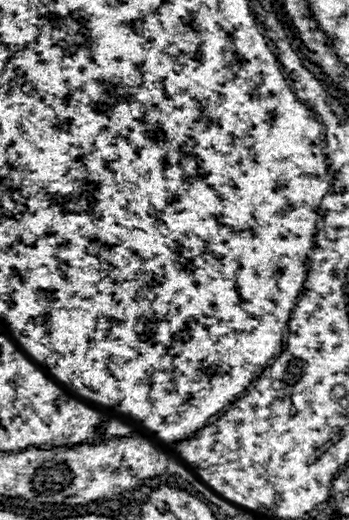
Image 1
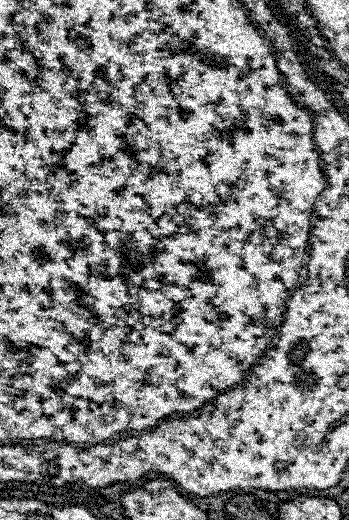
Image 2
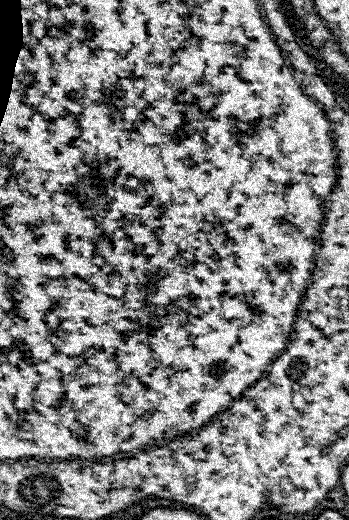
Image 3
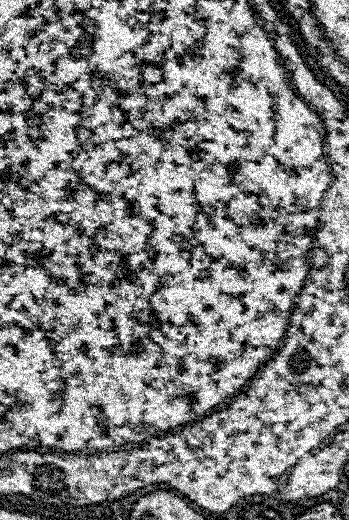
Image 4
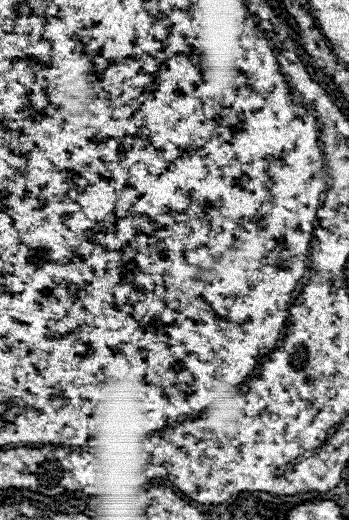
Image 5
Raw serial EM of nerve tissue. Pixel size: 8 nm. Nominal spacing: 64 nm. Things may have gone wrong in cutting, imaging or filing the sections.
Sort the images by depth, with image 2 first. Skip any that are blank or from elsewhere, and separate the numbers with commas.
2, 5, 4, 1, 3

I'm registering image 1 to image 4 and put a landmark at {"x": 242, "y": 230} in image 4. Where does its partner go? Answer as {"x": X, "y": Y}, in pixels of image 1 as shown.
{"x": 238, "y": 236}

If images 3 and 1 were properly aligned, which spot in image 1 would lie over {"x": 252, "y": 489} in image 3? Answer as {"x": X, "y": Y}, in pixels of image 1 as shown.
{"x": 245, "y": 498}

